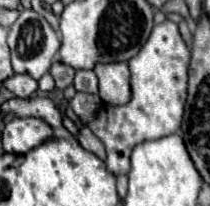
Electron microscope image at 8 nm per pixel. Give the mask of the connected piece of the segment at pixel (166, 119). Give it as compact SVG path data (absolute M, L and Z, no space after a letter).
M163 21L153 27L151 37L143 45L137 57L129 61L131 69L131 101L115 107L103 105L97 117L89 123L89 129L105 143L107 167L111 173L129 173L129 155L141 141L159 139L181 129L183 107L187 99L187 69L189 49L181 39L181 33L173 21Z

